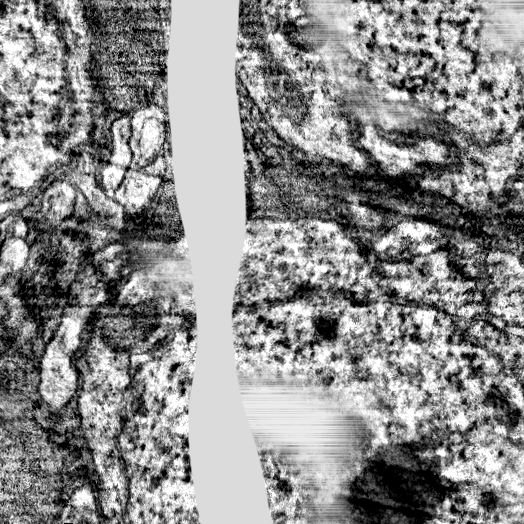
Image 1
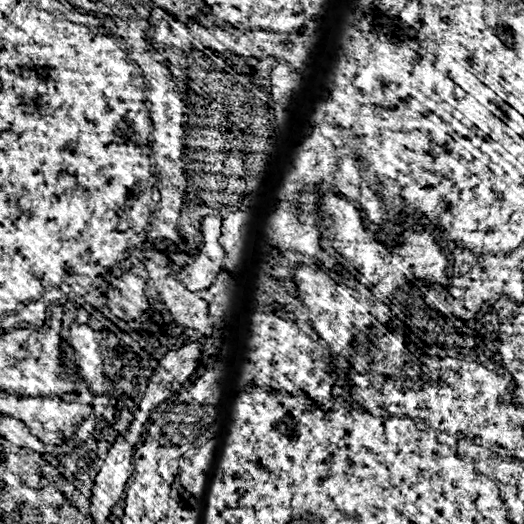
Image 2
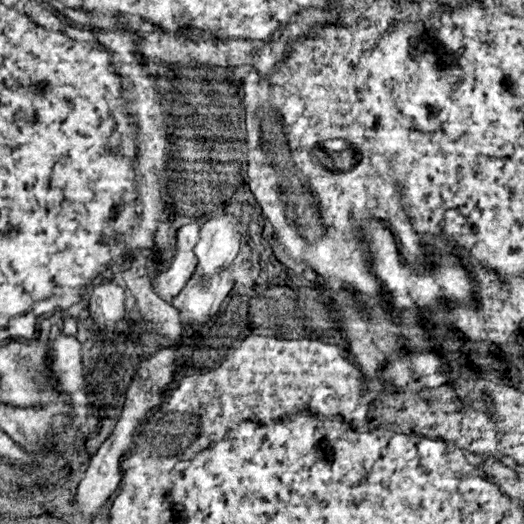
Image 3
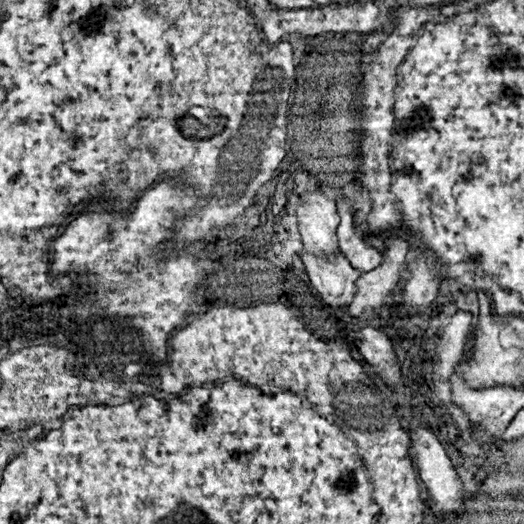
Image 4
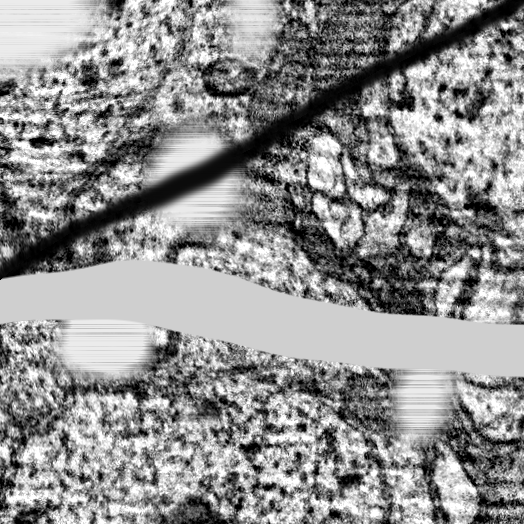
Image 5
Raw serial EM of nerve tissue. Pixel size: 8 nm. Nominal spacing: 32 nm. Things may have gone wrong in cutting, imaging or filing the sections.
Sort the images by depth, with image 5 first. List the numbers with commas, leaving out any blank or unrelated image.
5, 4, 2, 3, 1

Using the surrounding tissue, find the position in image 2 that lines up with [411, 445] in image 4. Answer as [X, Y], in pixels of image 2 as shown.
[131, 461]

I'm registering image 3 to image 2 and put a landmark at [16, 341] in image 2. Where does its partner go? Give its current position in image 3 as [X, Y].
[7, 355]

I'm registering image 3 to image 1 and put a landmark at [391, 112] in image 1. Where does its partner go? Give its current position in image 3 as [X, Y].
[416, 241]

